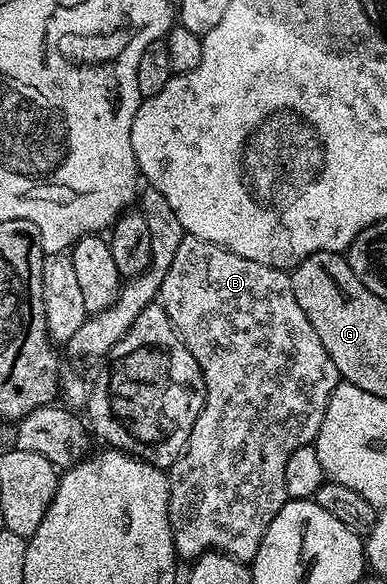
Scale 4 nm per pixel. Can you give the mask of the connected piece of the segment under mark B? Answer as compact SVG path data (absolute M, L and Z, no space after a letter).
M188 234L183 238L183 242L179 242L179 250L171 262L171 270L167 270L167 278L163 278L159 297L161 309L169 316L187 350L195 354L195 362L199 362L199 370L205 379L205 408L191 430L184 452L167 472L169 525L173 531L173 546L182 561L192 562L205 552L212 551L223 552L234 560L242 562L251 562L255 558L259 550L259 542L263 542L263 534L267 534L267 526L271 526L271 518L279 514L287 499L283 482L283 470L287 470L287 458L291 458L291 454L295 454L299 446L313 444L316 441L319 426L323 422L323 414L327 414L327 402L339 383L335 362L331 362L331 354L323 350L323 342L319 342L319 334L315 334L311 322L307 322L307 314L303 314L299 302L295 302L295 290L291 290L289 278L288 271L263 266L263 262L251 262L251 258L239 258L239 254L231 250L220 248L218 244L212 244L203 238L195 238Z

